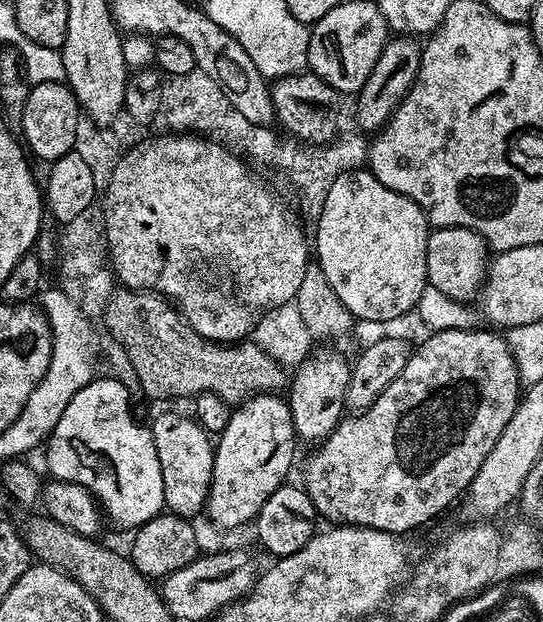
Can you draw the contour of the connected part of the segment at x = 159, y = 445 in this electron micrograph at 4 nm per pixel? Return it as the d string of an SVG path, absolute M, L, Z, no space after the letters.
M161 412L151 423L155 454L159 454L159 470L163 470L163 494L165 495L165 508L174 516L186 518L196 517L196 512L206 507L209 499L209 487L213 477L214 441L210 433L203 430L201 423L192 415L184 416L181 412Z

